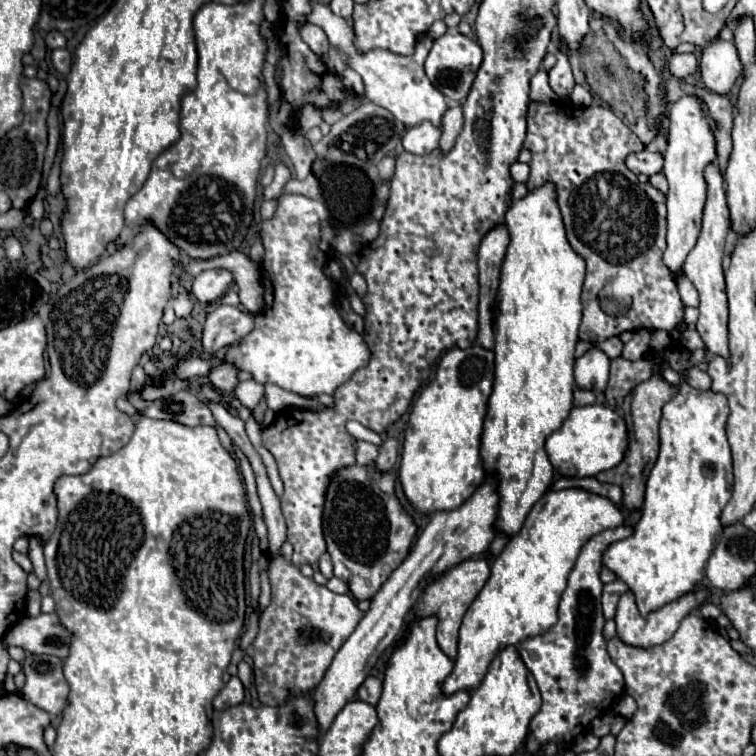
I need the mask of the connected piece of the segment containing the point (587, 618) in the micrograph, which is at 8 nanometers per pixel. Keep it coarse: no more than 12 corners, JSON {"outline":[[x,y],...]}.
{"outline":[[622,524],[582,546],[548,632],[516,644],[542,708],[526,750],[570,748],[624,694],[598,574]]}

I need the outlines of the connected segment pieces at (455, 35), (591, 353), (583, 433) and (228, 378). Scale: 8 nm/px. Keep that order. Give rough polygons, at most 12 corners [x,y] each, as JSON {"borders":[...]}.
{"borders":[[[456,30],[434,40],[426,76],[462,104],[482,48]],[[588,350],[574,366],[576,388],[604,394],[610,358]],[[602,404],[576,406],[546,438],[556,472],[614,468],[624,418]],[[232,364],[210,372],[210,382],[222,394],[232,394],[238,378]]]}

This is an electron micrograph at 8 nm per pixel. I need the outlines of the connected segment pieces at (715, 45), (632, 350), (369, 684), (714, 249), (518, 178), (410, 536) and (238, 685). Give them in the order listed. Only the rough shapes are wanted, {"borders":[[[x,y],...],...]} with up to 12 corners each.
{"borders":[[[710,42],[700,58],[706,88],[730,92],[744,66],[734,42]],[[650,330],[634,332],[622,358],[632,362],[650,348]],[[368,676],[358,688],[358,698],[376,706],[382,682]],[[720,166],[708,186],[702,232],[684,264],[700,294],[698,334],[728,358],[722,256],[728,206]],[[512,164],[514,182],[526,182],[530,168],[528,164]],[[374,464],[332,478],[334,576],[370,600],[410,552],[414,520]],[[232,676],[214,698],[216,710],[226,710],[244,700],[244,686]]]}

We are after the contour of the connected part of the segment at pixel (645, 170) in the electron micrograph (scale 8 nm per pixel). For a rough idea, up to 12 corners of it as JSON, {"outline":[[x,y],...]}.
{"outline":[[658,152],[628,154],[626,166],[634,174],[652,176],[662,170]]}

